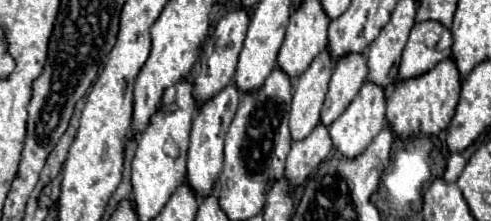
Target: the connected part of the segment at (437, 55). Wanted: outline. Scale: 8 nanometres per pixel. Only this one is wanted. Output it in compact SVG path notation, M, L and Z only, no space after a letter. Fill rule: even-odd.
M425 21L425 23L415 25L411 29L409 41L403 49L403 59L399 63L399 73L397 73L395 81L407 81L407 77L419 77L419 73L427 73L427 69L431 69L431 65L437 65L439 61L449 59L451 43L453 43L453 37L451 37L449 29L443 27L441 23ZM427 31L435 31L439 35L435 49L429 49L425 45Z

